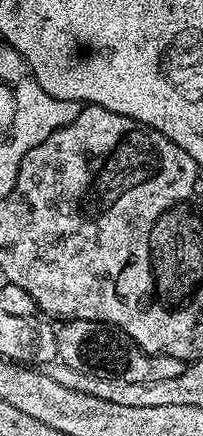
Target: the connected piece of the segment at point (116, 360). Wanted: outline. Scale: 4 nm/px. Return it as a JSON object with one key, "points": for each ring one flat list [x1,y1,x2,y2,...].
{"points":[[66,320,60,327,56,329,57,360,71,370,79,370,79,374,96,374,98,378,115,378,119,382,160,382,183,374,186,366,186,361,179,358,142,352,134,340,108,324]]}

